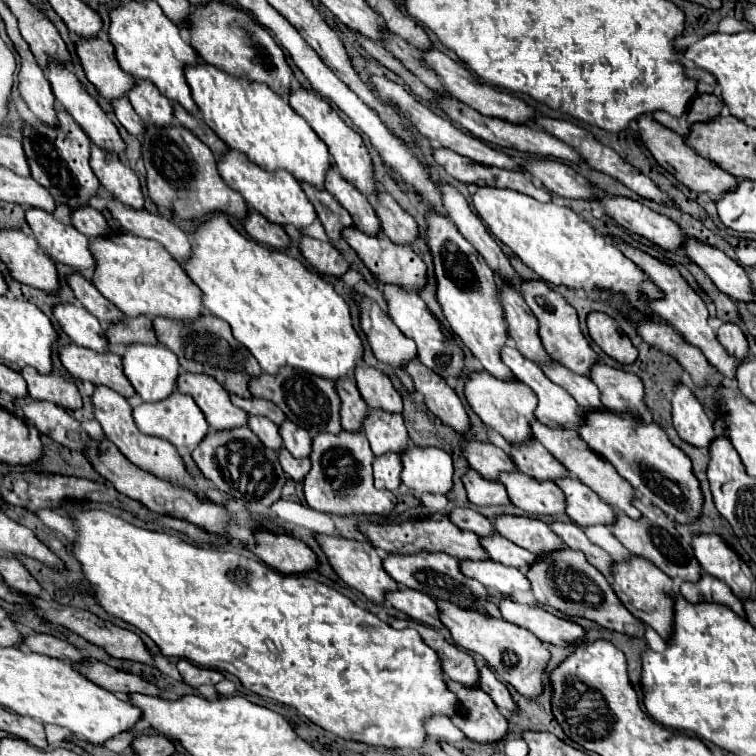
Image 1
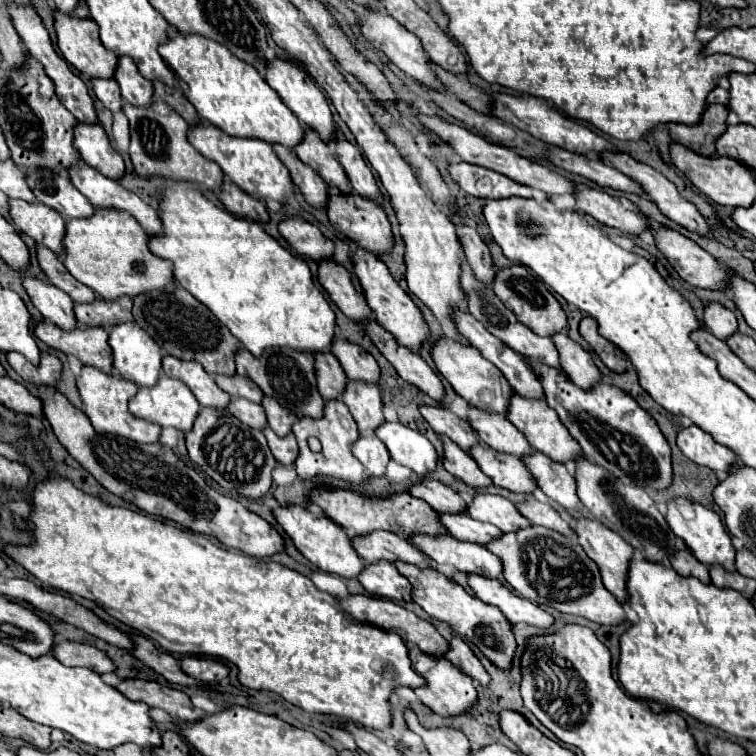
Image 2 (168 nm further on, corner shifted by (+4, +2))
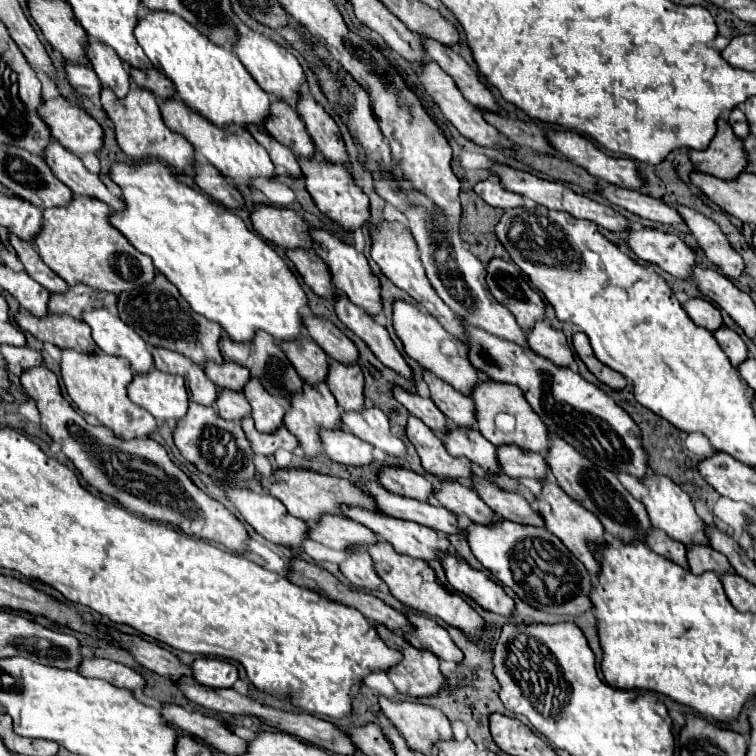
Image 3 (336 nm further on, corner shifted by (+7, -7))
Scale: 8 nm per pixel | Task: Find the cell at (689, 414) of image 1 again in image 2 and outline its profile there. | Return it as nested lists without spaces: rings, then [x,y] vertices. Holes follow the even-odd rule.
[[[697,425],[679,429],[677,445],[685,457],[689,457],[691,461],[705,465],[709,469],[715,469],[715,471],[727,471],[727,467],[737,461],[737,457],[731,449],[715,443],[715,439]]]

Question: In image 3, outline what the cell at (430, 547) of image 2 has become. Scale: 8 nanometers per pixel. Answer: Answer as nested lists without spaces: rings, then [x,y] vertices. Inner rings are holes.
[[[342,504],[340,510],[344,512],[344,516],[364,524],[376,536],[390,542],[400,554],[408,554],[412,558],[420,558],[428,562],[438,558],[438,550],[454,552],[454,548],[446,538],[438,536],[434,530],[428,530],[420,524],[412,524],[410,520],[398,520],[394,516],[386,516],[374,510],[348,506],[348,504]]]

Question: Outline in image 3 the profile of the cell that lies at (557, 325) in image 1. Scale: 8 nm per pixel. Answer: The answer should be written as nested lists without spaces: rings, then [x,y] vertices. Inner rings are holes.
[[[492,258],[488,262],[486,282],[492,296],[514,314],[524,332],[528,332],[536,320],[544,318],[546,306],[540,294],[530,286],[528,278],[514,262]]]

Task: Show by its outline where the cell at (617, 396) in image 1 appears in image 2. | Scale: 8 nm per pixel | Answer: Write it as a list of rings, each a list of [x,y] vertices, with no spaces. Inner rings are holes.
[[[565,333],[553,335],[553,343],[559,351],[559,359],[561,359],[565,373],[571,377],[575,385],[587,391],[587,387],[595,387],[595,383],[603,381],[603,375],[593,363],[591,353],[585,351],[579,343],[571,341]]]

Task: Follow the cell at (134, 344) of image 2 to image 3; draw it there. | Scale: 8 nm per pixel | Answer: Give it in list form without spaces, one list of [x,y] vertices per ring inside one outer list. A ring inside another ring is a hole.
[[[92,308],[84,312],[82,320],[92,328],[92,338],[100,346],[100,350],[128,358],[136,374],[144,374],[154,366],[146,342],[136,334],[134,328],[128,328],[128,324],[124,324],[106,308]]]

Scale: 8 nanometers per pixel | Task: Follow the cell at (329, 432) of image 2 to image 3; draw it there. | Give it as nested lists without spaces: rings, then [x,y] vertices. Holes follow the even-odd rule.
[[[326,382],[306,384],[290,400],[284,424],[298,438],[306,456],[316,456],[320,448],[320,428],[340,428],[340,406]]]

